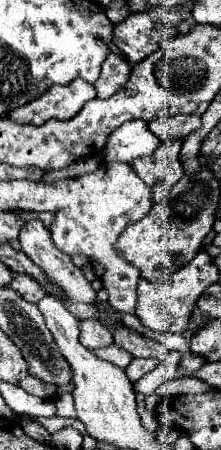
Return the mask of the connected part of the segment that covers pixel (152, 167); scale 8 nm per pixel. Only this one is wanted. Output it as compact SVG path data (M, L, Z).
M169 141L157 147L155 153L135 159L131 165L137 175L151 187L153 203L163 201L175 183L183 177L183 167L179 161L181 141Z

